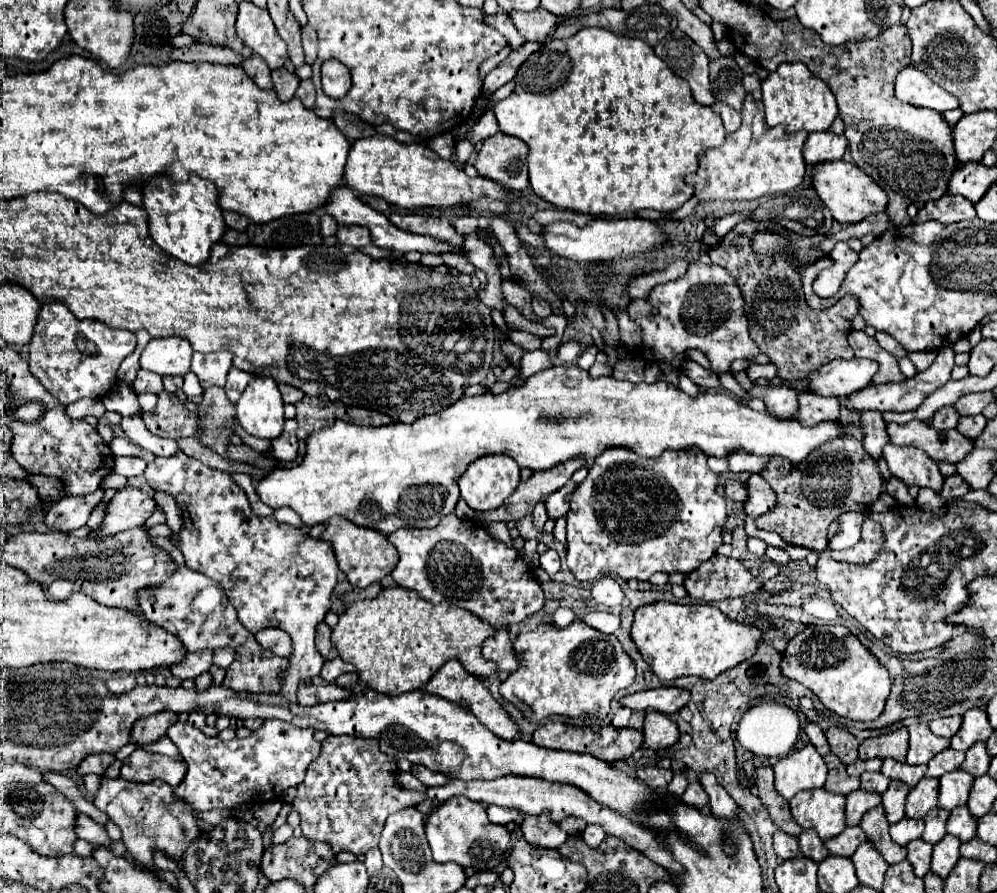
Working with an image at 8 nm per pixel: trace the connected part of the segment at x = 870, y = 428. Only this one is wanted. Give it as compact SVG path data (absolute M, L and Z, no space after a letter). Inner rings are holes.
M864 410L860 422L862 422L862 428L864 428L864 448L866 448L866 452L872 458L880 458L882 448L888 444L888 436L884 432L882 412Z

